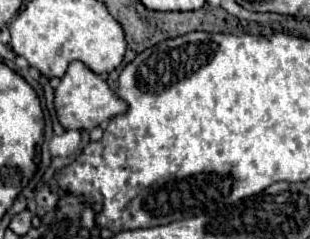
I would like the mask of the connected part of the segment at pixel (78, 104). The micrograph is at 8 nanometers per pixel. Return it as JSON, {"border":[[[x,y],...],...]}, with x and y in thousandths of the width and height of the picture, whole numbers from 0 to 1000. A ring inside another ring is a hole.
{"border":[[[271,259],[226,268],[200,343],[181,360],[174,444],[187,469],[187,502],[213,544],[303,544],[335,502],[406,477],[406,427],[394,427],[394,410],[381,410],[381,393],[348,360],[348,343],[303,310]]]}

